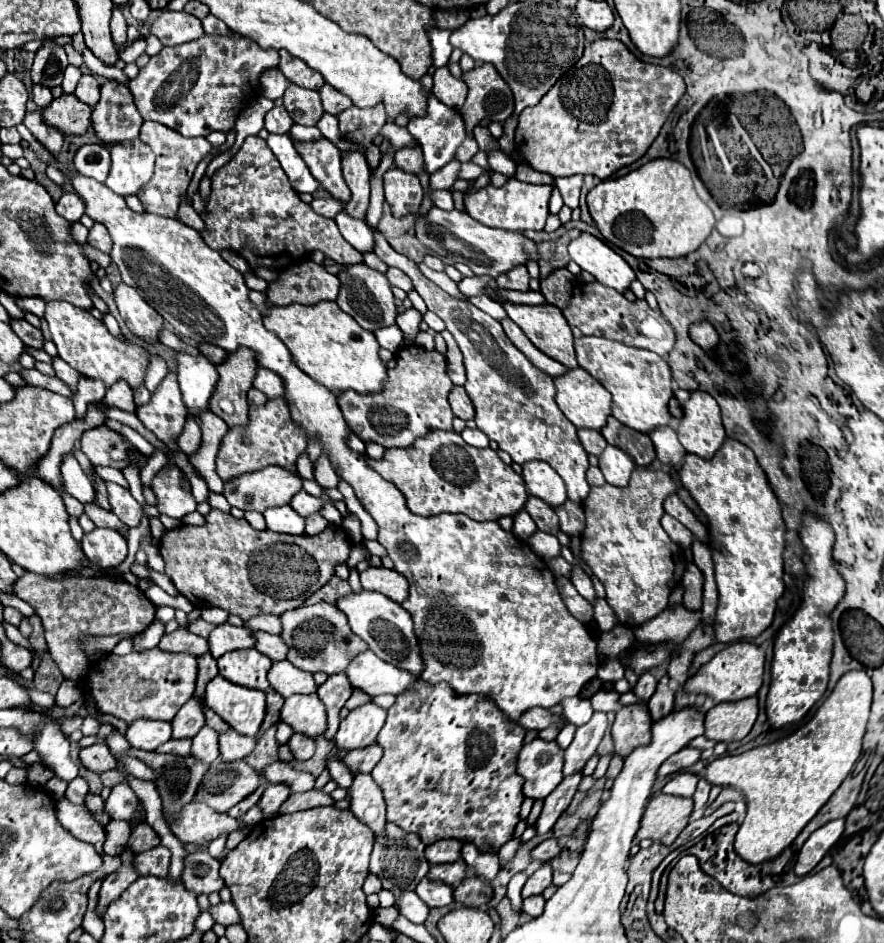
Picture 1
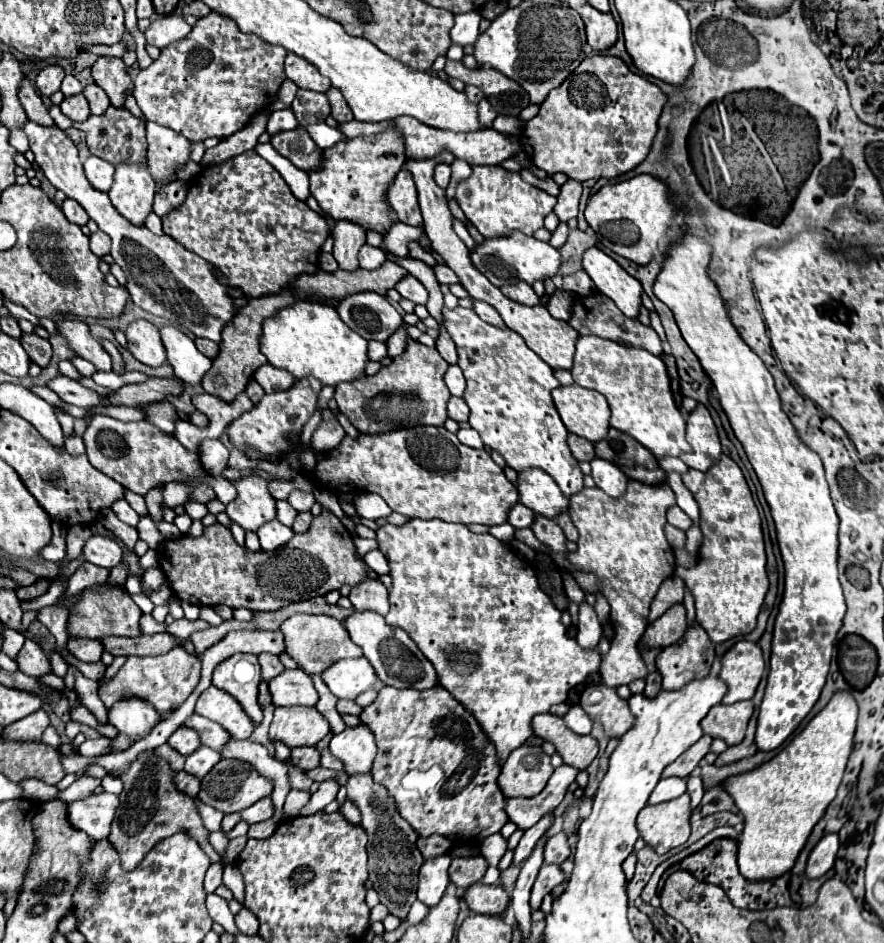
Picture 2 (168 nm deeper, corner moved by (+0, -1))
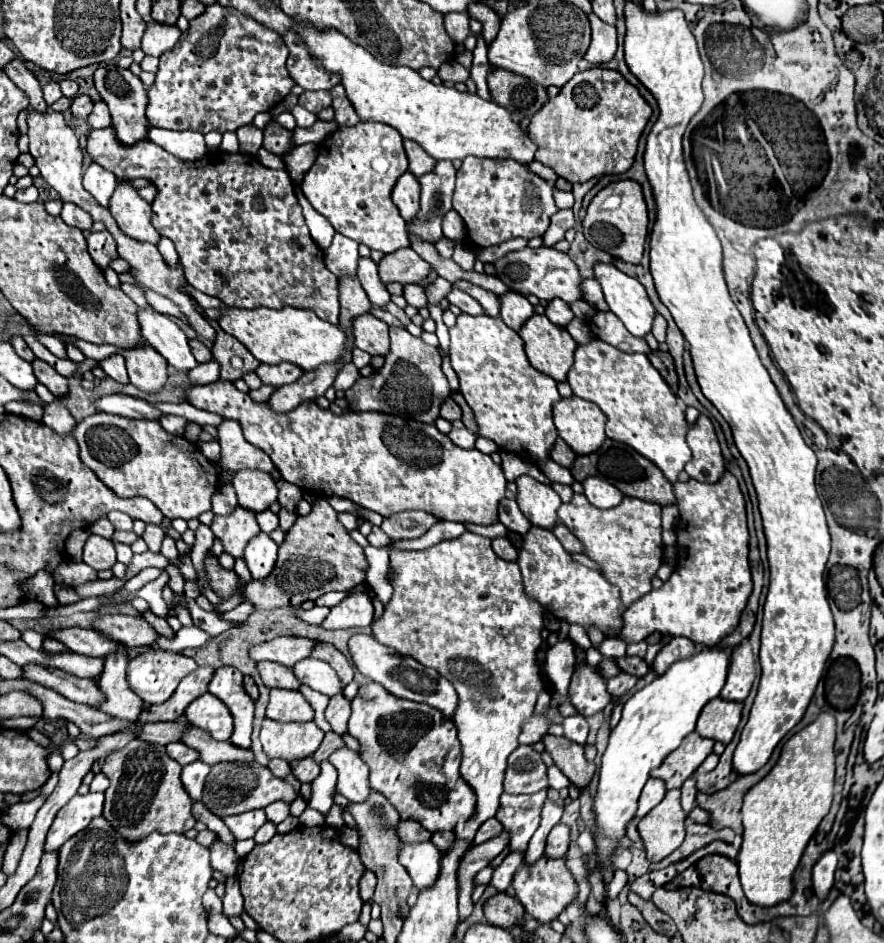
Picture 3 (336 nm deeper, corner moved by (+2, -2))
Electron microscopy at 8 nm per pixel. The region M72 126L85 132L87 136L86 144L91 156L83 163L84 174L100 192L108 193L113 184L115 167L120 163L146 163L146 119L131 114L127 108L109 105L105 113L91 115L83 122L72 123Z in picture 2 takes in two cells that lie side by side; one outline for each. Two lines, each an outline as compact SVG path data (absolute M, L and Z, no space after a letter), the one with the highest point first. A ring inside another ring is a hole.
M109 105L105 113L91 115L83 122L72 123L72 126L85 132L92 156L114 164L114 167L120 163L146 163L146 119L131 114L127 108Z
M92 155L84 162L84 174L87 176L87 180L100 192L108 193L113 184L114 164Z

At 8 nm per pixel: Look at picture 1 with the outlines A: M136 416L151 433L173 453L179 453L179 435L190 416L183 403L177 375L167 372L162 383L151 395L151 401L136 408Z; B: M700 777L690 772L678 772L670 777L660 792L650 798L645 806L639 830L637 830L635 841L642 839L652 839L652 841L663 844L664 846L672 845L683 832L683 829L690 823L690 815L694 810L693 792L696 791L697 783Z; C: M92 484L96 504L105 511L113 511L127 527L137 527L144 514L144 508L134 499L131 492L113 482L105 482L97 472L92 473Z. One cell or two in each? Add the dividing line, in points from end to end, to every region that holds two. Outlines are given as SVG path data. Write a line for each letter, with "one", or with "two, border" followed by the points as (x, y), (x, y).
A: one
B: two, border (659, 792), (675, 794), (691, 798)
C: two, border (106, 482), (107, 497), (111, 509)

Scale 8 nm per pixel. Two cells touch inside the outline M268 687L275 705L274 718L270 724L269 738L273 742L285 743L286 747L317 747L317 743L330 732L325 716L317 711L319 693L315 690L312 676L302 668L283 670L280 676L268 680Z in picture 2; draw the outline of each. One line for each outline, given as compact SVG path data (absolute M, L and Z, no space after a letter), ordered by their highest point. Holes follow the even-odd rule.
M302 668L283 670L280 676L268 680L268 687L275 707L313 707L319 700L312 676Z
M276 707L270 724L269 738L273 742L285 743L286 747L317 747L317 743L330 732L330 725L317 707Z

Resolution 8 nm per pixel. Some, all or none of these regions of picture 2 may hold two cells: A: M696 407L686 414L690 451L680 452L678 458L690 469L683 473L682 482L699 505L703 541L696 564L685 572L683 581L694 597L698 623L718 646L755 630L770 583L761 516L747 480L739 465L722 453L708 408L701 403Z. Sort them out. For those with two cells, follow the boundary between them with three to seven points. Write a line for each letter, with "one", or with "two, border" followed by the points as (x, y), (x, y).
A: two, border (722, 453), (704, 471), (693, 467), (690, 469)

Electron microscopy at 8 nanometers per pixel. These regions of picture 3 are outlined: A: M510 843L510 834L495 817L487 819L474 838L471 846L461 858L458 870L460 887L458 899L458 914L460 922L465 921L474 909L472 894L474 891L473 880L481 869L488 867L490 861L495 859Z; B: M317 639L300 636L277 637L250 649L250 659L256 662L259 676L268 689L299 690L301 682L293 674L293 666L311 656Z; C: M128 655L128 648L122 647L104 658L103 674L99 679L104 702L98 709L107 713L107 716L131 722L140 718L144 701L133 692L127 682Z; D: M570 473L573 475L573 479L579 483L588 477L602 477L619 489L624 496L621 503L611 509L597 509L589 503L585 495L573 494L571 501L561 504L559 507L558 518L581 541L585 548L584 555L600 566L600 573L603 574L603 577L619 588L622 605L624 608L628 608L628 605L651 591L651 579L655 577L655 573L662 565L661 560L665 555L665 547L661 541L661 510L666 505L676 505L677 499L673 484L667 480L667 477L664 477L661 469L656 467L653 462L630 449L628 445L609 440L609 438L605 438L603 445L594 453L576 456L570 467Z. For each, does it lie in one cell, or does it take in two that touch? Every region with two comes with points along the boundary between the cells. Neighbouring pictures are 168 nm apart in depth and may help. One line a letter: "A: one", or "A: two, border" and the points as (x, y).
A: two, border (503, 830), (483, 842), (474, 844)
B: two, border (256, 662), (270, 660), (291, 668)
C: one
D: two, border (624, 496), (634, 496), (640, 500), (650, 501), (662, 507)

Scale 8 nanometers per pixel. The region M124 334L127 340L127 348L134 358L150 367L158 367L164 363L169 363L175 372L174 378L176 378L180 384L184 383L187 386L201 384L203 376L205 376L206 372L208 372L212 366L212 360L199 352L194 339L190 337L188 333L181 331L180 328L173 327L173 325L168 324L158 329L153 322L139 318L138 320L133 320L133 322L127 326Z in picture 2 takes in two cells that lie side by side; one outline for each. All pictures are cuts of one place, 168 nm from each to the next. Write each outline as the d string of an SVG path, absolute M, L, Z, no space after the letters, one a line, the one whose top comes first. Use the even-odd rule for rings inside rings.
M143 318L133 320L124 334L127 348L139 362L150 367L158 367L166 363L165 345L162 344L160 331L153 322Z
M168 324L159 331L165 345L166 363L173 367L174 378L187 386L201 384L203 376L212 366L212 360L201 354L194 339L180 328Z

